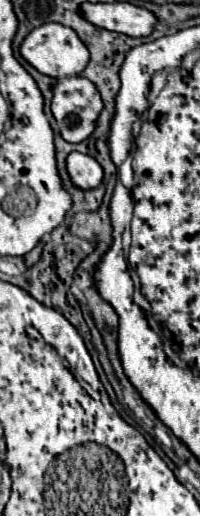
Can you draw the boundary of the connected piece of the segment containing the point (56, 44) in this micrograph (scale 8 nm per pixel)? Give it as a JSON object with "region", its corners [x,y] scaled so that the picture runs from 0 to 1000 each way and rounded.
{"region":[[[215,45],[205,52],[165,56],[105,83],[95,99],[195,141],[275,153],[395,145],[445,122],[445,99],[425,83],[395,76],[395,68],[375,68],[375,60],[355,60],[355,52],[315,52],[305,45]]]}

